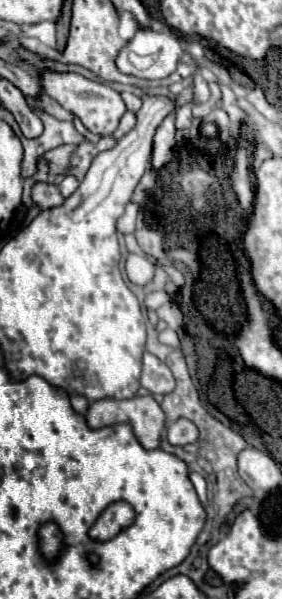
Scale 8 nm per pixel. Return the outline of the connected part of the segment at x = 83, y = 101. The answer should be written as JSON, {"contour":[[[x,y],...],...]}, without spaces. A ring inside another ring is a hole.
{"contour":[[[45,72],[45,76],[41,78],[41,84],[43,84],[45,94],[55,98],[63,108],[71,110],[75,116],[79,116],[83,120],[83,124],[95,134],[109,136],[117,128],[117,124],[125,114],[125,104],[115,90],[111,90],[105,84],[87,80],[79,74],[51,74],[51,72]]]}

